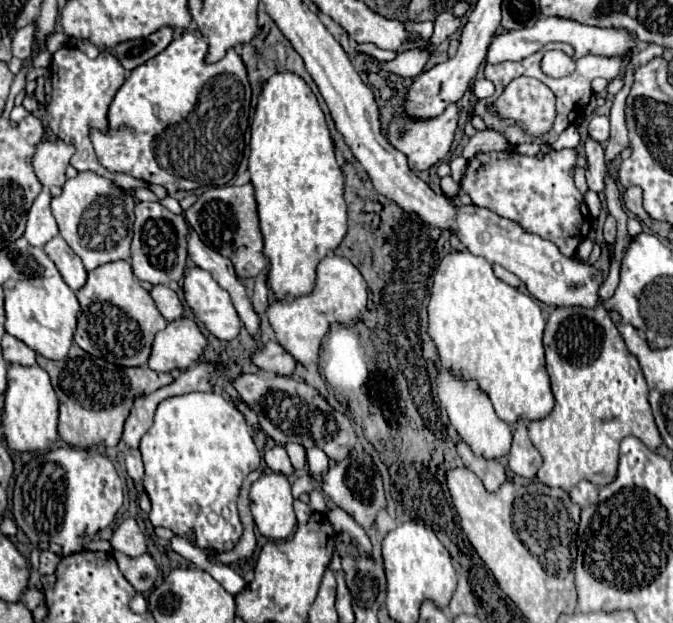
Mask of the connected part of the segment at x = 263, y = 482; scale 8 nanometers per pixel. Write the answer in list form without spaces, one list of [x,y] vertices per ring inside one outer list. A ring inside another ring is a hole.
[[[269,472],[251,484],[251,512],[259,532],[269,540],[285,540],[297,528],[291,484],[285,474]]]

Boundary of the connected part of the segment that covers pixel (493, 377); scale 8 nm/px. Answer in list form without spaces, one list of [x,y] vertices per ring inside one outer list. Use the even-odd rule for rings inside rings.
[[[453,250],[441,260],[429,298],[429,336],[437,346],[441,364],[451,372],[461,372],[463,378],[477,378],[479,386],[491,398],[497,416],[507,424],[519,418],[541,420],[553,410],[553,394],[543,356],[543,328],[545,318],[537,300],[499,280],[487,260],[467,250]]]

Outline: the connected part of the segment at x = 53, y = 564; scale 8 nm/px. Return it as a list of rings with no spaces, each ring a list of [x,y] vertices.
[[[43,550],[39,558],[38,571],[41,575],[51,575],[55,573],[57,567],[57,555],[49,550]]]

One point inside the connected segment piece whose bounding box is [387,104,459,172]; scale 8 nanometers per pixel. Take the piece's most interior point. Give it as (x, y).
(424, 142)

